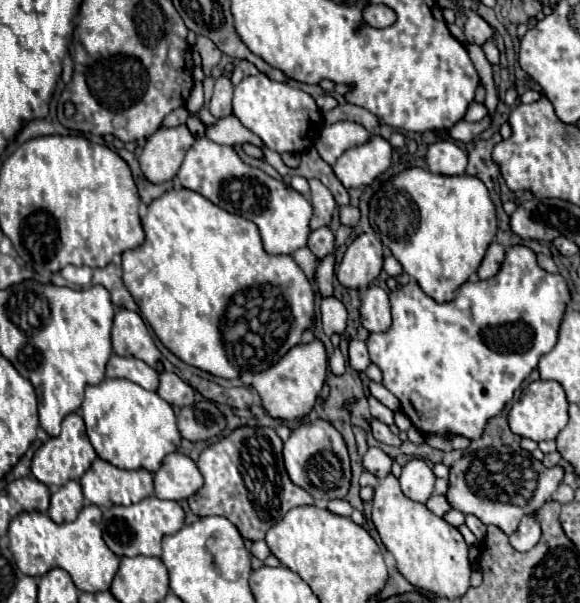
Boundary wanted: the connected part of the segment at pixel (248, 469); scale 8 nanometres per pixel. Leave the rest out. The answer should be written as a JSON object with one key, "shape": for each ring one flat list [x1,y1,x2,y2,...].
{"shape":[[237,427,227,437,201,451,197,467,205,477,205,485,189,497,195,515,223,515,245,539,265,539,269,527,299,505,313,505,313,497,297,487,283,465,283,441,273,427]]}

